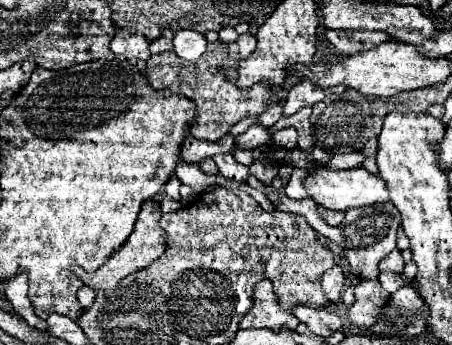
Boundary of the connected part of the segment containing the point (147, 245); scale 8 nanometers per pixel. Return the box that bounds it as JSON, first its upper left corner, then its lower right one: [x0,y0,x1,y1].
[72,200,166,290]

